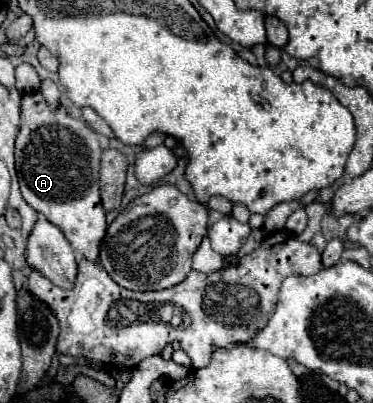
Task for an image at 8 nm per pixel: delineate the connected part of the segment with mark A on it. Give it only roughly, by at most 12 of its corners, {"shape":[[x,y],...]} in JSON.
{"shape":[[28,93],[20,191],[96,263],[108,227],[98,135]]}

